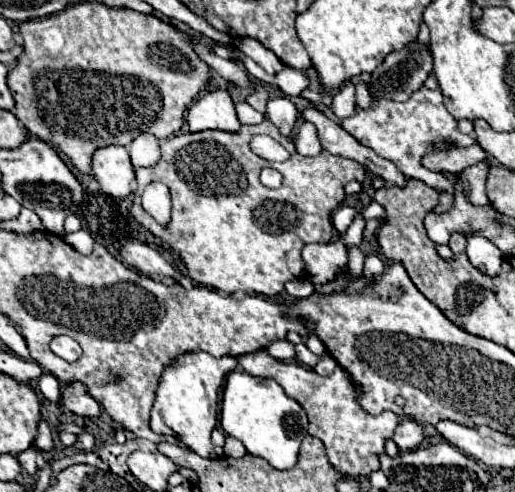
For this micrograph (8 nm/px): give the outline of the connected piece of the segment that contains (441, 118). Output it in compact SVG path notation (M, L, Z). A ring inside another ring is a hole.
M370 86L370 92L372 92L372 106L370 108L356 106L356 112L342 120L342 128L348 130L354 138L358 138L364 146L376 150L380 156L400 166L400 170L408 178L422 180L424 184L436 190L440 190L440 186L448 186L448 182L440 178L440 172L434 172L422 166L422 158L428 156L430 152L474 146L476 138L458 132L456 120L444 108L440 88L430 90L422 86L406 102L392 102L386 98L376 98L376 90L372 90L372 86Z

